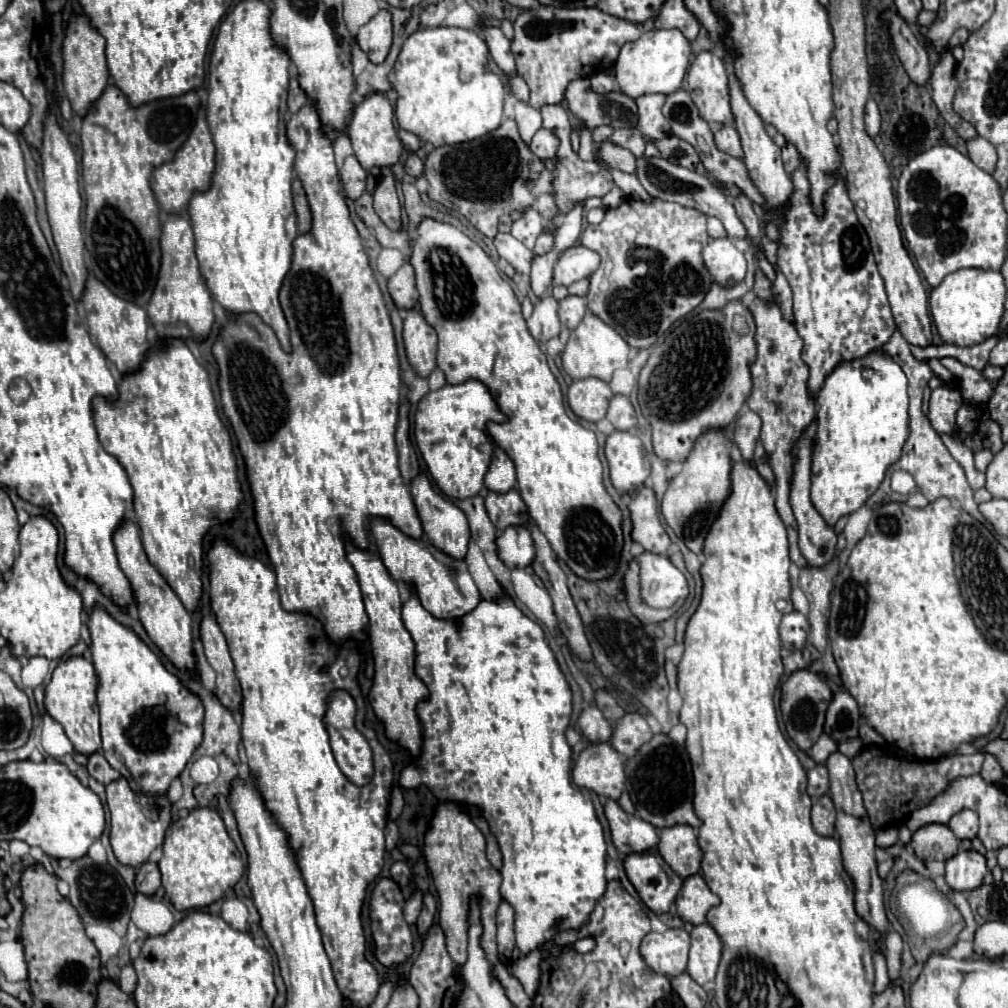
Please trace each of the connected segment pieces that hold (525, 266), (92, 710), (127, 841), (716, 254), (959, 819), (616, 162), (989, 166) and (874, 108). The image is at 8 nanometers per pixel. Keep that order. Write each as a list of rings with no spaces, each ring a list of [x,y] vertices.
[[[498,234],[494,238],[494,246],[498,250],[498,256],[504,258],[508,264],[512,264],[512,268],[518,274],[530,272],[530,262],[532,262],[534,254],[520,240],[516,240],[512,234]]]
[[[74,656],[60,662],[52,672],[50,684],[46,686],[46,698],[44,698],[46,712],[58,724],[62,724],[74,750],[84,756],[98,752],[98,748],[102,746],[99,710],[96,708],[96,686],[98,686],[98,678],[94,666],[86,662],[82,656]]]
[[[124,778],[106,786],[106,802],[110,810],[110,844],[120,864],[138,866],[148,860],[156,846],[164,842],[170,828],[170,800],[166,796],[144,796],[130,790]]]
[[[714,238],[704,246],[704,264],[722,286],[732,286],[746,276],[746,258],[730,238]]]
[[[960,810],[958,814],[954,814],[948,826],[960,840],[962,838],[970,840],[978,834],[978,814],[974,814],[974,810]]]
[[[608,140],[600,144],[600,156],[602,160],[606,160],[612,168],[618,168],[626,174],[636,174],[636,158],[634,154],[630,154],[630,150],[612,146]]]
[[[974,138],[966,142],[968,146],[968,156],[976,166],[982,166],[982,170],[990,170],[990,174],[994,172],[994,166],[998,162],[998,154],[994,150],[994,146],[986,140],[986,138]]]
[[[872,98],[866,104],[864,120],[866,120],[866,132],[874,138],[878,134],[878,130],[880,130],[880,110],[878,110],[878,104]]]

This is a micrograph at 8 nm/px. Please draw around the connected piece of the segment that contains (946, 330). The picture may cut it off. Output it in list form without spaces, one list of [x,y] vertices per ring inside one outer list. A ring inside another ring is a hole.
[[[962,268],[948,274],[936,288],[932,288],[928,298],[930,312],[942,342],[956,346],[974,346],[994,336],[1004,312],[1004,300],[1006,286],[1002,274],[980,268]]]

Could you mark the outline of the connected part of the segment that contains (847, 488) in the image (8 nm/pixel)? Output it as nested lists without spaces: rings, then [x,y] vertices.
[[[880,350],[854,362],[840,364],[816,396],[816,438],[812,450],[812,504],[834,526],[838,518],[856,512],[880,486],[886,468],[900,458],[908,438],[908,394],[902,368]]]

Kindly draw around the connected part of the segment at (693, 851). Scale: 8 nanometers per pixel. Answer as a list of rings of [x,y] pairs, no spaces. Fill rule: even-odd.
[[[674,824],[668,828],[660,828],[658,852],[666,860],[666,864],[680,876],[688,878],[700,872],[700,848],[696,842],[696,834],[692,826]]]

